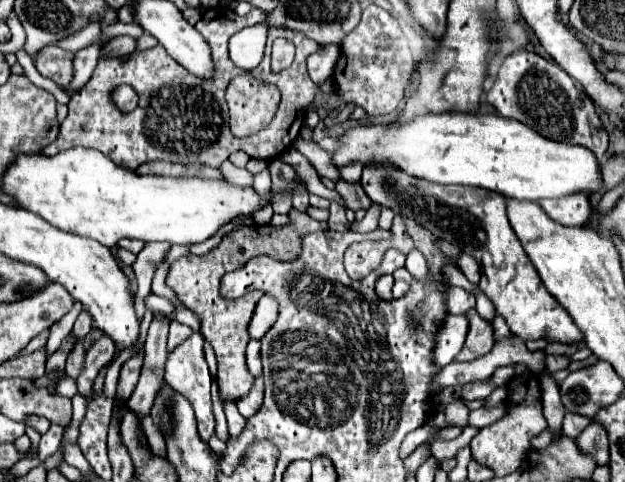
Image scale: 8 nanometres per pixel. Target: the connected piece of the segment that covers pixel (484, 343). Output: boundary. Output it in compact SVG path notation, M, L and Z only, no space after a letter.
M467 310L465 316L469 320L469 332L467 332L465 346L461 348L461 352L455 358L457 362L469 362L469 360L481 358L493 348L493 328L491 328L491 324L485 322L475 310Z

